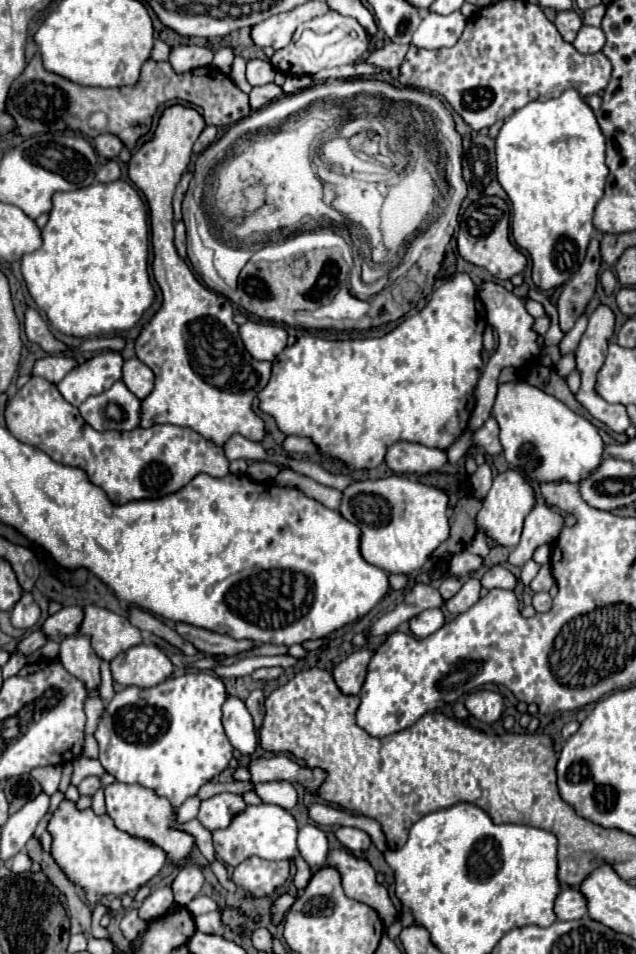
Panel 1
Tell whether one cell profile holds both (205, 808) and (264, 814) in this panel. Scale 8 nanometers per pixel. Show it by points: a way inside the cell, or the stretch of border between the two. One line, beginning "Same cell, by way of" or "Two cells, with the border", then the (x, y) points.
Two cells, with the border (212, 832), (226, 829), (235, 816), (245, 812), (247, 806)

